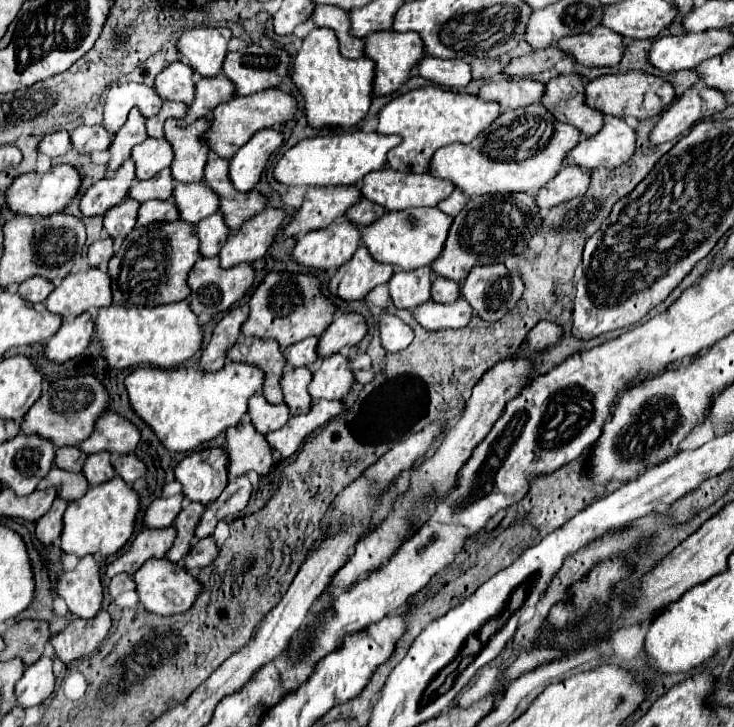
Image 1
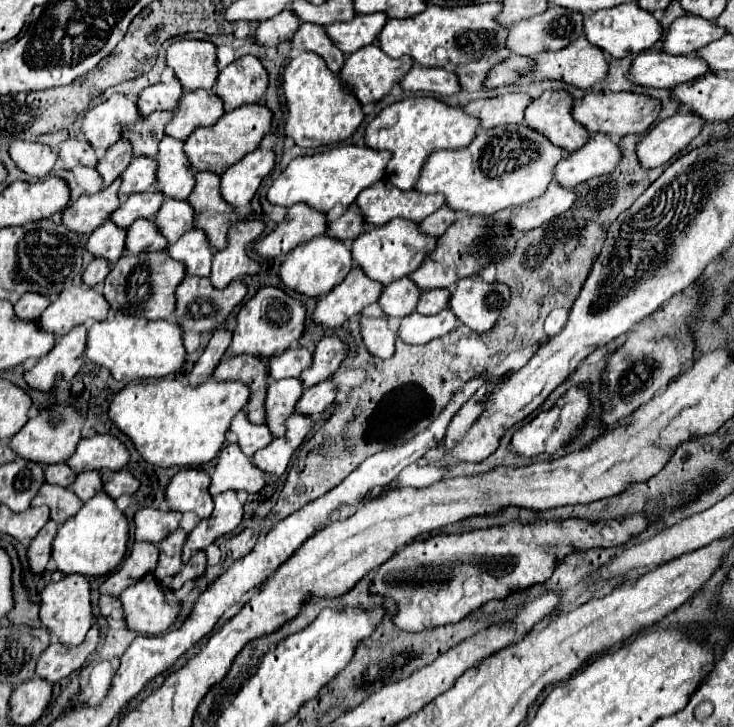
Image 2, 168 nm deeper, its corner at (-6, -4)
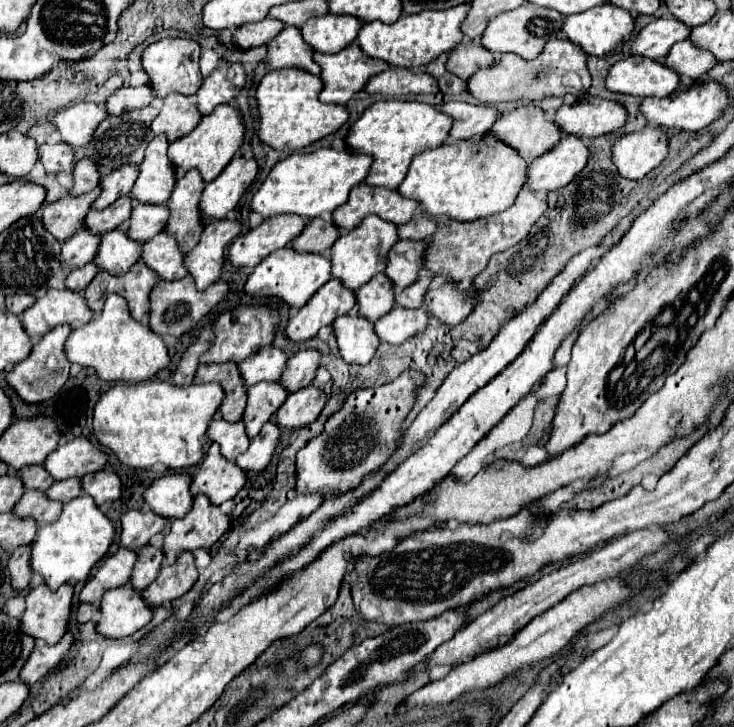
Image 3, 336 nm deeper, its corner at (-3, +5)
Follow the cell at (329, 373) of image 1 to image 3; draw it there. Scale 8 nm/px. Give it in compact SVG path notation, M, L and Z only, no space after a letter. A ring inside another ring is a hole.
M312 384L302 388L302 390L296 390L278 408L278 412L276 412L278 424L286 430L310 424L318 418L318 414L324 408L326 400L328 400L328 396Z

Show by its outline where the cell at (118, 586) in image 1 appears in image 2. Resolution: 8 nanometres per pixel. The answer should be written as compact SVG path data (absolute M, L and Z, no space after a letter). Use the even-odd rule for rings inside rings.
M101 595L99 597L99 613L103 617L109 617L113 609L119 607L119 599L117 597L109 597L109 595Z

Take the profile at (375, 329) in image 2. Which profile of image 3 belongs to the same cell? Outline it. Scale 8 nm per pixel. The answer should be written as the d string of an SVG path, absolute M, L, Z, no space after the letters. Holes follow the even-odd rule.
M346 314L336 318L334 334L338 340L344 362L368 364L380 346L380 338L374 330L374 322L360 314Z

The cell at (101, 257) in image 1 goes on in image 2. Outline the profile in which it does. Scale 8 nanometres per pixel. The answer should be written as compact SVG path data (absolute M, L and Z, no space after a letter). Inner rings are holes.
M93 259L83 271L83 283L87 287L97 287L99 283L103 283L107 273L109 273L109 263L105 263L103 259Z

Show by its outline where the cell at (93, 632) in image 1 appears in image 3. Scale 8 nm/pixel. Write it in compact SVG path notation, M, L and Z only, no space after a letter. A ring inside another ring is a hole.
M66 634L56 646L36 644L36 648L32 650L28 662L20 672L20 682L26 682L26 684L40 682L48 672L52 672L68 656L72 642L74 642L74 636Z

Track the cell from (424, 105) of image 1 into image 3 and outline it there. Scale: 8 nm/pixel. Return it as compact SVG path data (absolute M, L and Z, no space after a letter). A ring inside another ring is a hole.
M378 100L352 124L346 138L350 150L374 156L374 164L366 176L366 184L398 188L406 178L410 160L426 148L438 148L448 140L452 116L444 114L438 106L418 100Z

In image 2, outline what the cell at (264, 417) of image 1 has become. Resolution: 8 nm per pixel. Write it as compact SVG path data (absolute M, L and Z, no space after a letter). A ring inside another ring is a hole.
M239 411L239 415L235 415L235 419L231 421L229 431L233 431L237 435L237 445L241 447L241 451L247 457L253 457L255 451L259 451L261 447L265 447L273 441L269 427L249 423L245 411Z

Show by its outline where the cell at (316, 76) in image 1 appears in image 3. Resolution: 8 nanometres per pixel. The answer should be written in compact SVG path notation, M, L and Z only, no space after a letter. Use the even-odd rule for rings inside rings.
M280 68L270 70L258 90L256 100L260 108L260 130L258 136L264 144L274 146L276 150L298 150L316 140L322 140L328 134L334 134L350 116L346 106L320 102L320 92L324 82L320 76L308 74L302 68Z

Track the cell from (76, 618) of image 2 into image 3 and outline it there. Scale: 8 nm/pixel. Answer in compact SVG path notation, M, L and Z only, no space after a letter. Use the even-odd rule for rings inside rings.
M46 584L36 586L26 596L26 612L20 618L22 630L46 644L58 644L68 630L72 598L72 584L62 584L58 590L50 590Z

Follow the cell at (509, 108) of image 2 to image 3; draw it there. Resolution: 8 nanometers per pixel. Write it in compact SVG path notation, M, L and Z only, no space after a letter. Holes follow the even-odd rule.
M446 102L446 104L442 104L442 110L454 118L454 124L450 130L452 142L480 138L498 120L496 106L468 104L468 102Z

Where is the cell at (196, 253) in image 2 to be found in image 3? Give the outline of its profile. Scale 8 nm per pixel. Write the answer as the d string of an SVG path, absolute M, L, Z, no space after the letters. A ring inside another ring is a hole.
M164 232L156 234L156 238L150 238L142 246L140 256L140 260L144 260L152 270L156 270L156 274L160 274L160 278L164 280L184 278L188 274L184 258L186 254L180 250L176 238Z

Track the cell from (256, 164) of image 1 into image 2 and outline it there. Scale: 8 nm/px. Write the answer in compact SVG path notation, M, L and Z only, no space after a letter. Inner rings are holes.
M255 149L253 153L245 155L239 163L229 167L229 171L221 175L223 201L235 209L245 207L253 199L263 177L273 169L273 163L275 163L273 151Z

